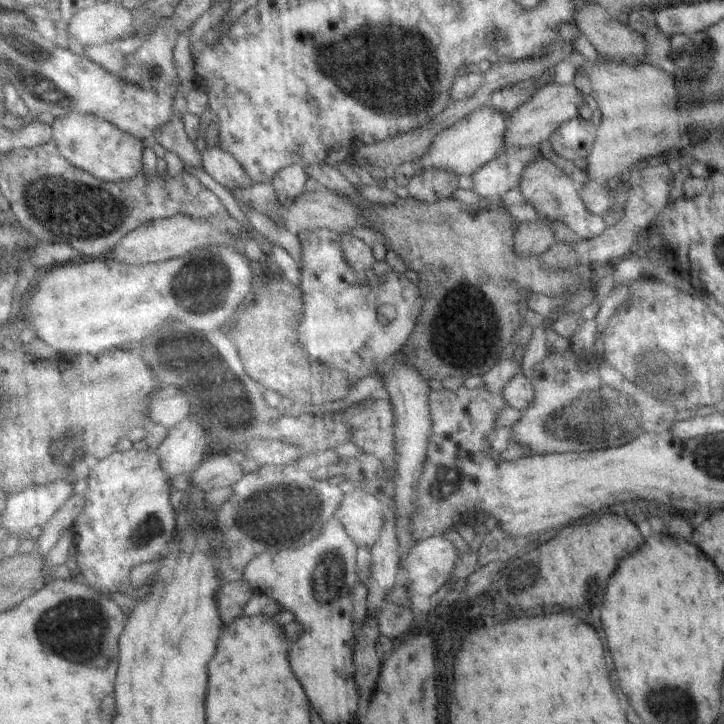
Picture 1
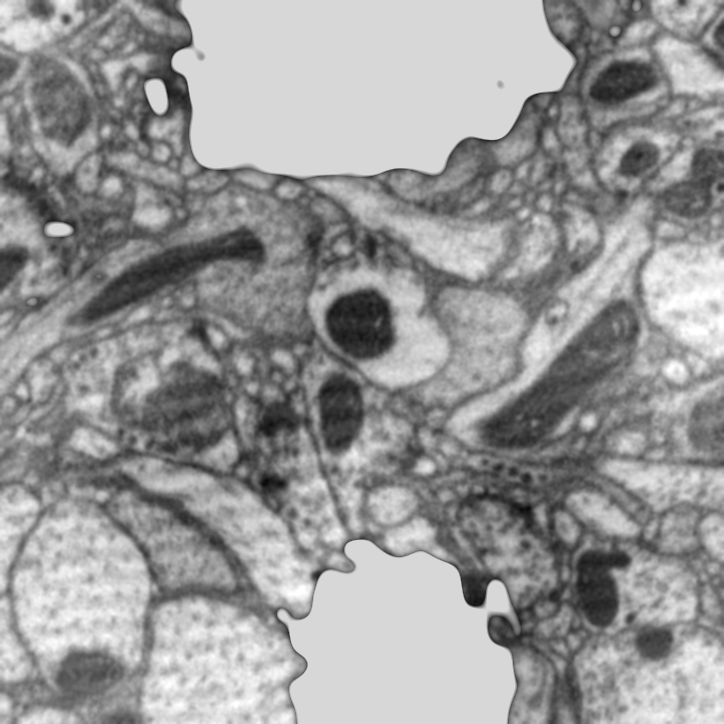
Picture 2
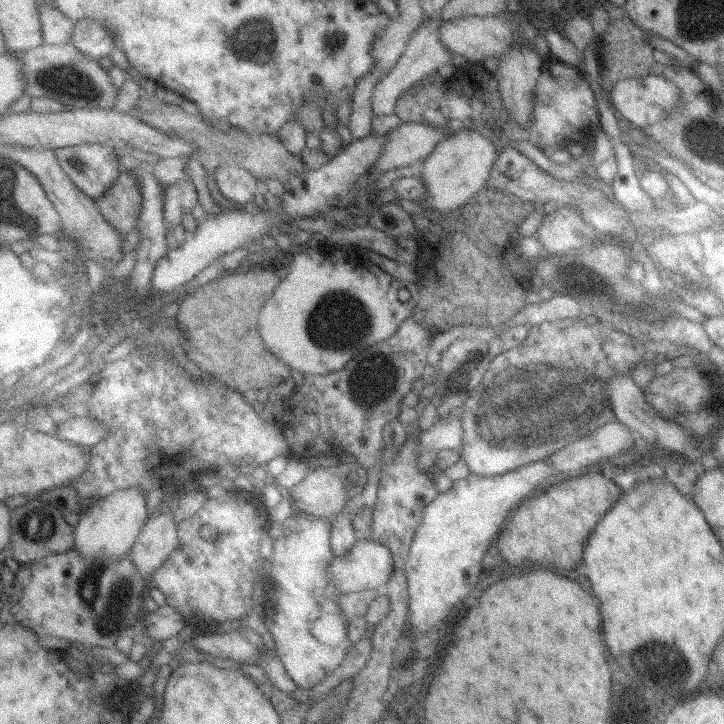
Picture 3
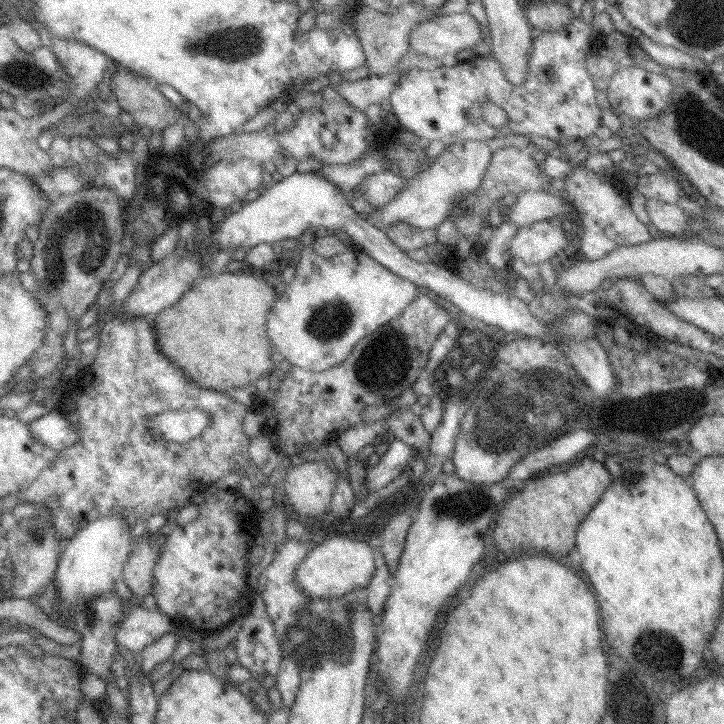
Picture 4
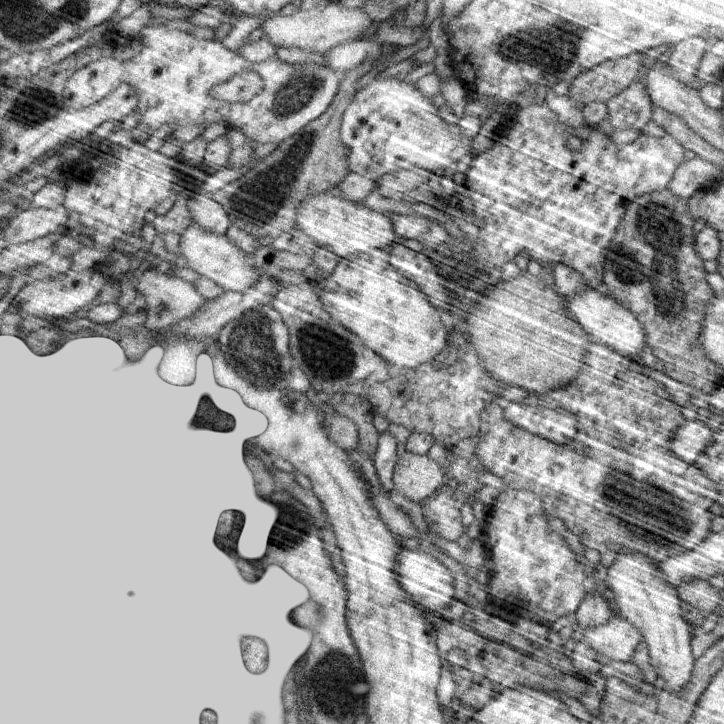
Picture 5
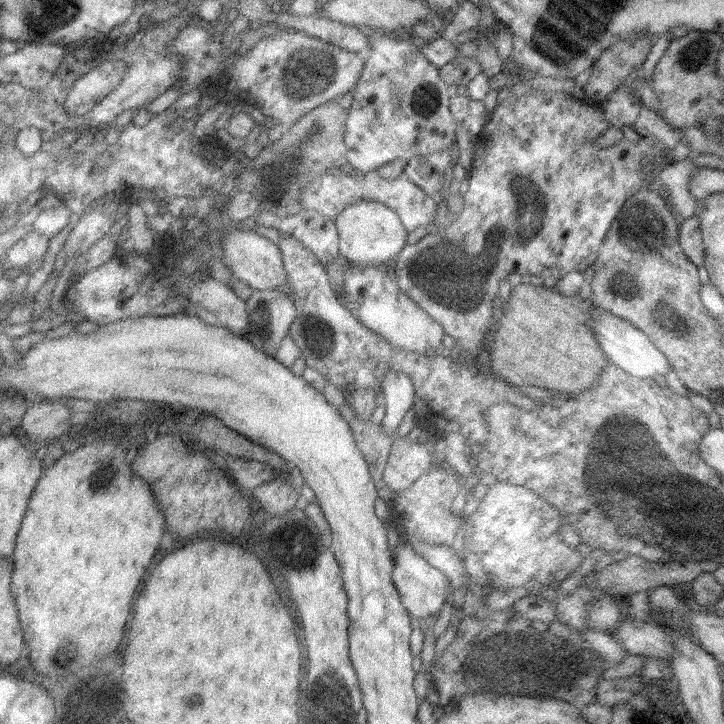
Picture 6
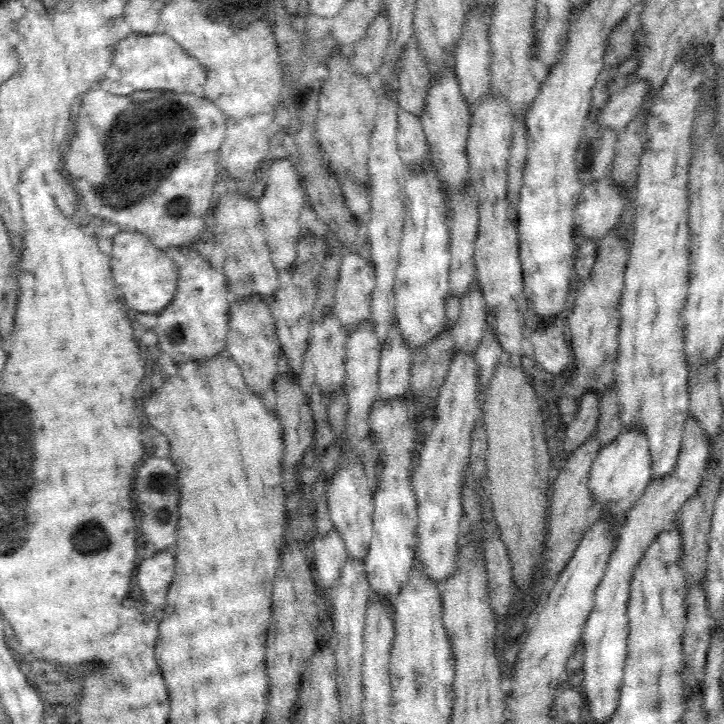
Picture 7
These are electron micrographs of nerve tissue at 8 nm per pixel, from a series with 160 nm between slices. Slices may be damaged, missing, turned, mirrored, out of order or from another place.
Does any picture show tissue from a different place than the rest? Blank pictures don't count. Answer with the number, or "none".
7

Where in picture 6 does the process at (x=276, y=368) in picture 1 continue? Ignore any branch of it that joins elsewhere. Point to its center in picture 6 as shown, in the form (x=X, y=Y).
(x=543, y=339)

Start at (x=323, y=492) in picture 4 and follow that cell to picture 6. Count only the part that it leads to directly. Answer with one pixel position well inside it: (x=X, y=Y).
(x=406, y=462)

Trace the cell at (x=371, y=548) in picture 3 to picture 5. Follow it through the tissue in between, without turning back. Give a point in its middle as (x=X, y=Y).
(x=426, y=581)

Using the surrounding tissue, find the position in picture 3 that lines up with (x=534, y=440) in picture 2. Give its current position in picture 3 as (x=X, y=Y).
(x=196, y=424)

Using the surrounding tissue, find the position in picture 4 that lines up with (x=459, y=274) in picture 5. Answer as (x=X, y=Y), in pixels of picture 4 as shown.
(x=264, y=274)

